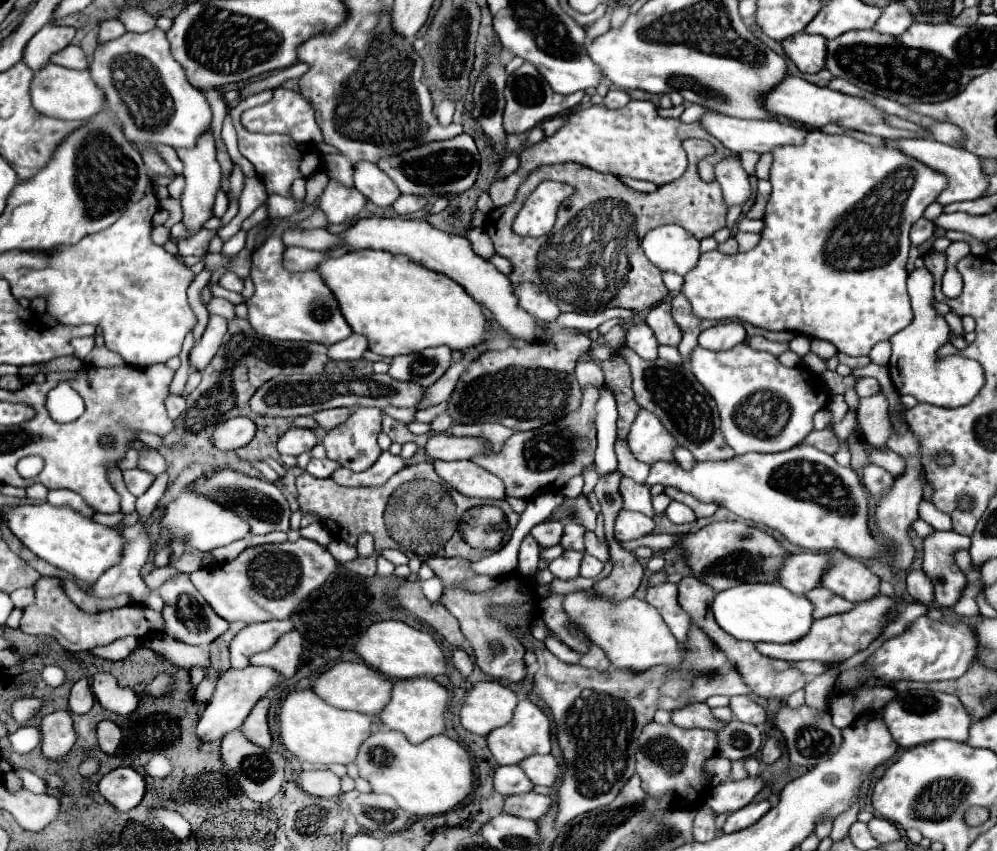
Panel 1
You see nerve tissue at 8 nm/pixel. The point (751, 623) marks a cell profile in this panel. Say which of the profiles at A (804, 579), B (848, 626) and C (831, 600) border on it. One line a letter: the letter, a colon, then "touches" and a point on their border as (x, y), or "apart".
A: touches (789, 589)
B: touches (787, 642)
C: touches (813, 606)

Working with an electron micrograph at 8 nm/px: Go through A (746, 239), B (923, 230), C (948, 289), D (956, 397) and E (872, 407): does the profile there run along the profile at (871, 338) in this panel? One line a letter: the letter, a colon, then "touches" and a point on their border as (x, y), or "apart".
A: touches (753, 247)
B: touches (910, 229)
C: apart
D: touches (910, 305)
E: apart

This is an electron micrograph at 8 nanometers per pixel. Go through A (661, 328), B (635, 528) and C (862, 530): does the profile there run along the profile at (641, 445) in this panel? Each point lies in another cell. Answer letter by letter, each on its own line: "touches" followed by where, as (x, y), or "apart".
A: apart
B: apart
C: touches (662, 460)

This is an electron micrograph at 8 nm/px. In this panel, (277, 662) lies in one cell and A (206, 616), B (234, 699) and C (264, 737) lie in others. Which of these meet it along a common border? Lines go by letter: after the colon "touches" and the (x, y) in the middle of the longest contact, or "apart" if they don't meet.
A: apart
B: touches (270, 667)
C: apart

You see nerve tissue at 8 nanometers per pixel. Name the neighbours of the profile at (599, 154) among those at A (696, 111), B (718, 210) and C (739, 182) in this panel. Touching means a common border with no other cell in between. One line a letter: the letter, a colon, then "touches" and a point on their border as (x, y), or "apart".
A: touches (688, 122)
B: touches (698, 162)
C: touches (718, 162)

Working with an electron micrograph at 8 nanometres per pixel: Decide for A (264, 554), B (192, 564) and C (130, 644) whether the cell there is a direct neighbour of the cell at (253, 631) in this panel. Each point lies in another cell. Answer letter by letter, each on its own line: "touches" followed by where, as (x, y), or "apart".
A: touches (268, 620)
B: apart
C: apart

